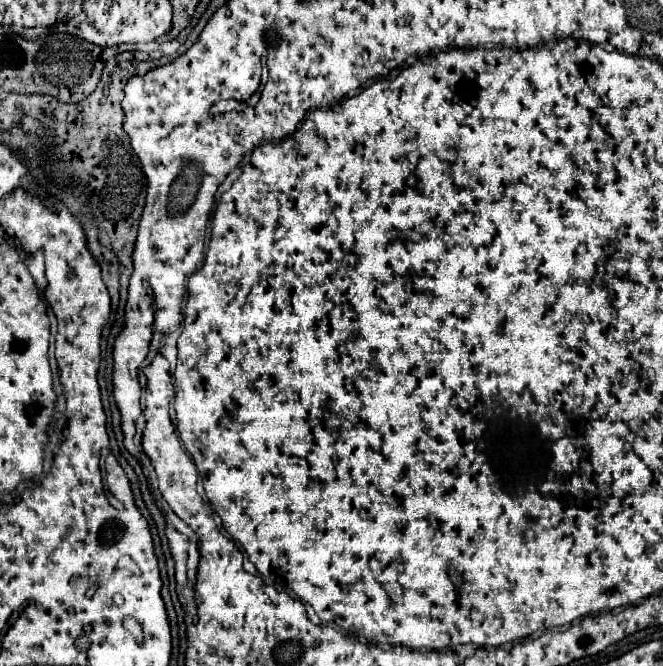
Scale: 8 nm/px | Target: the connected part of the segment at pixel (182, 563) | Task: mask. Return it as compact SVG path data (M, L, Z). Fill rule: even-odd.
M168 524L169 548L172 550L174 562L176 562L176 582L180 588L184 588L188 584L188 576L186 576L186 562L188 562L188 538L178 534L170 524Z

